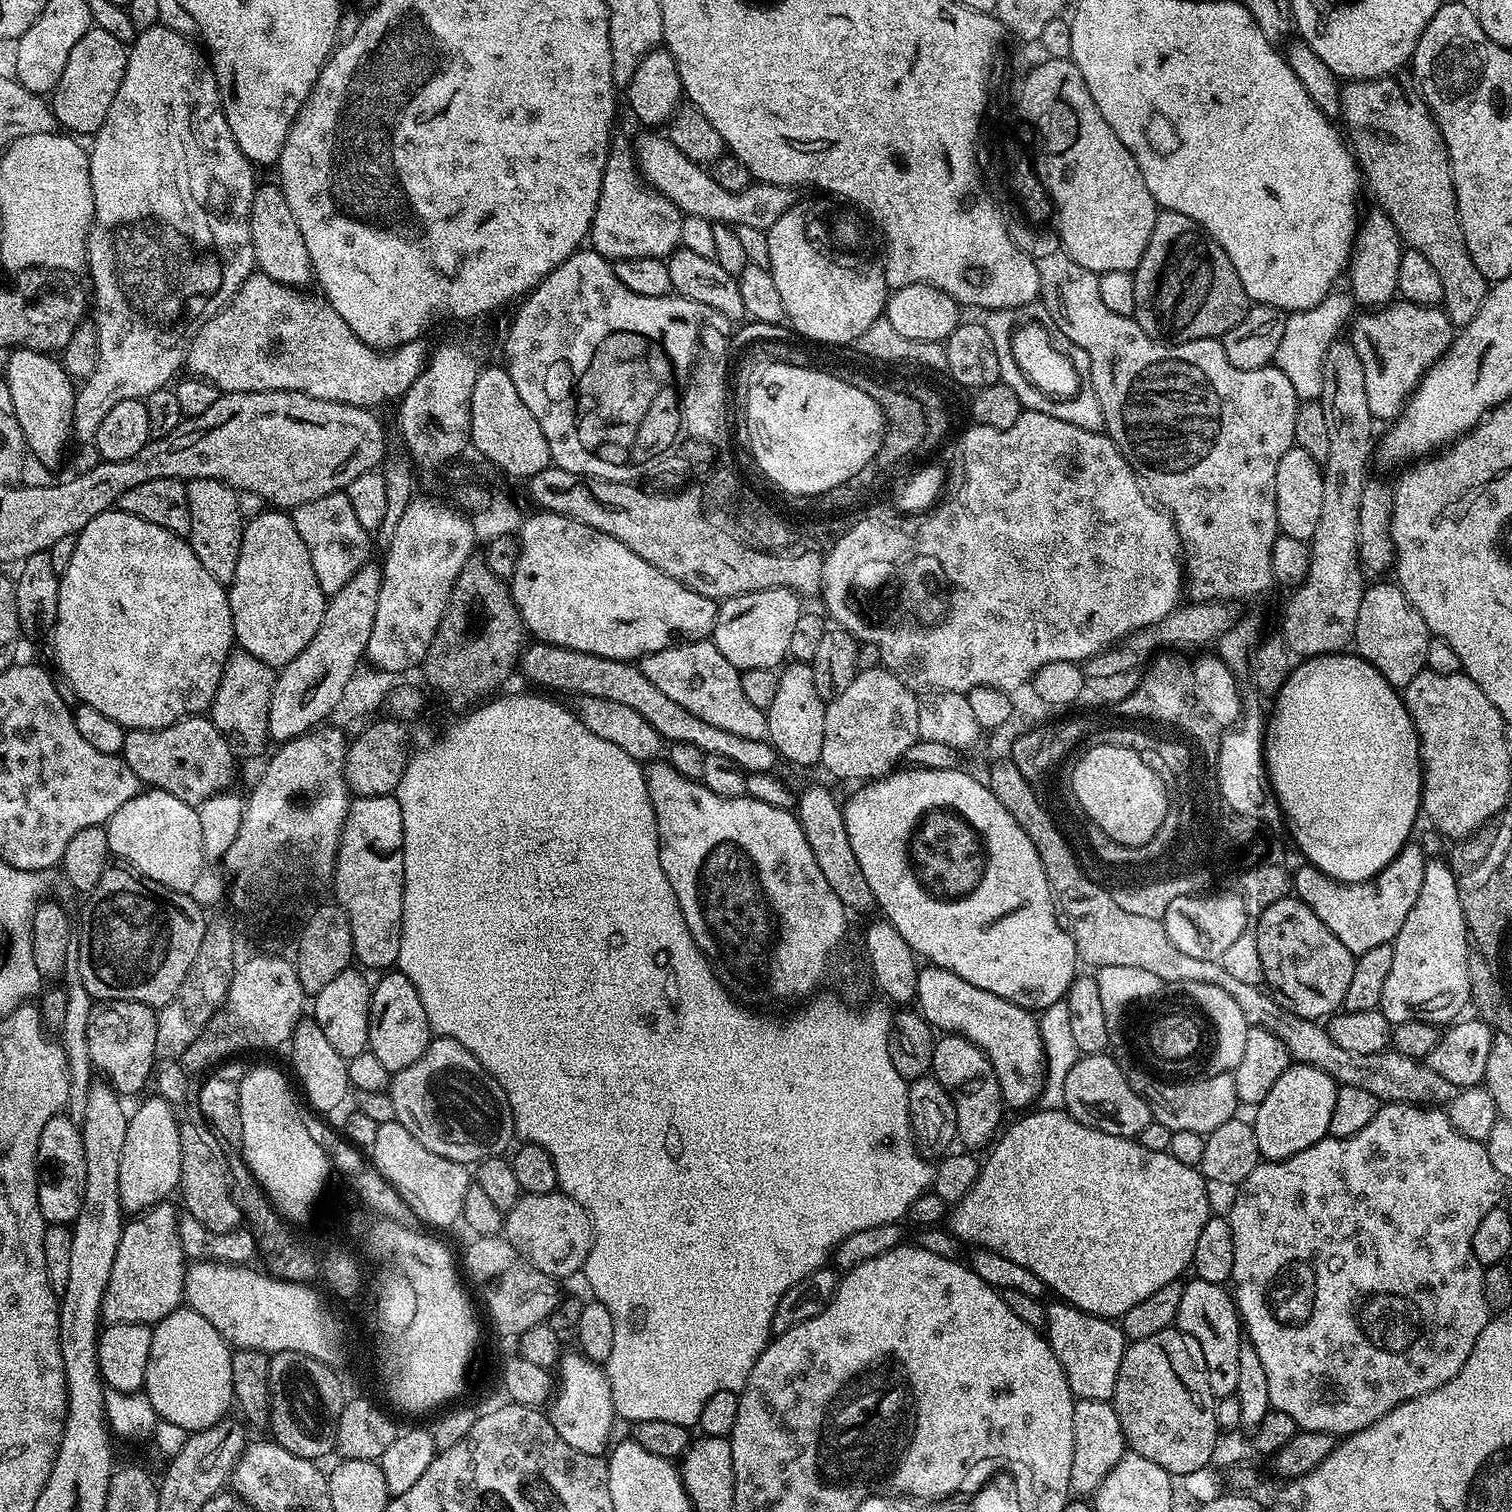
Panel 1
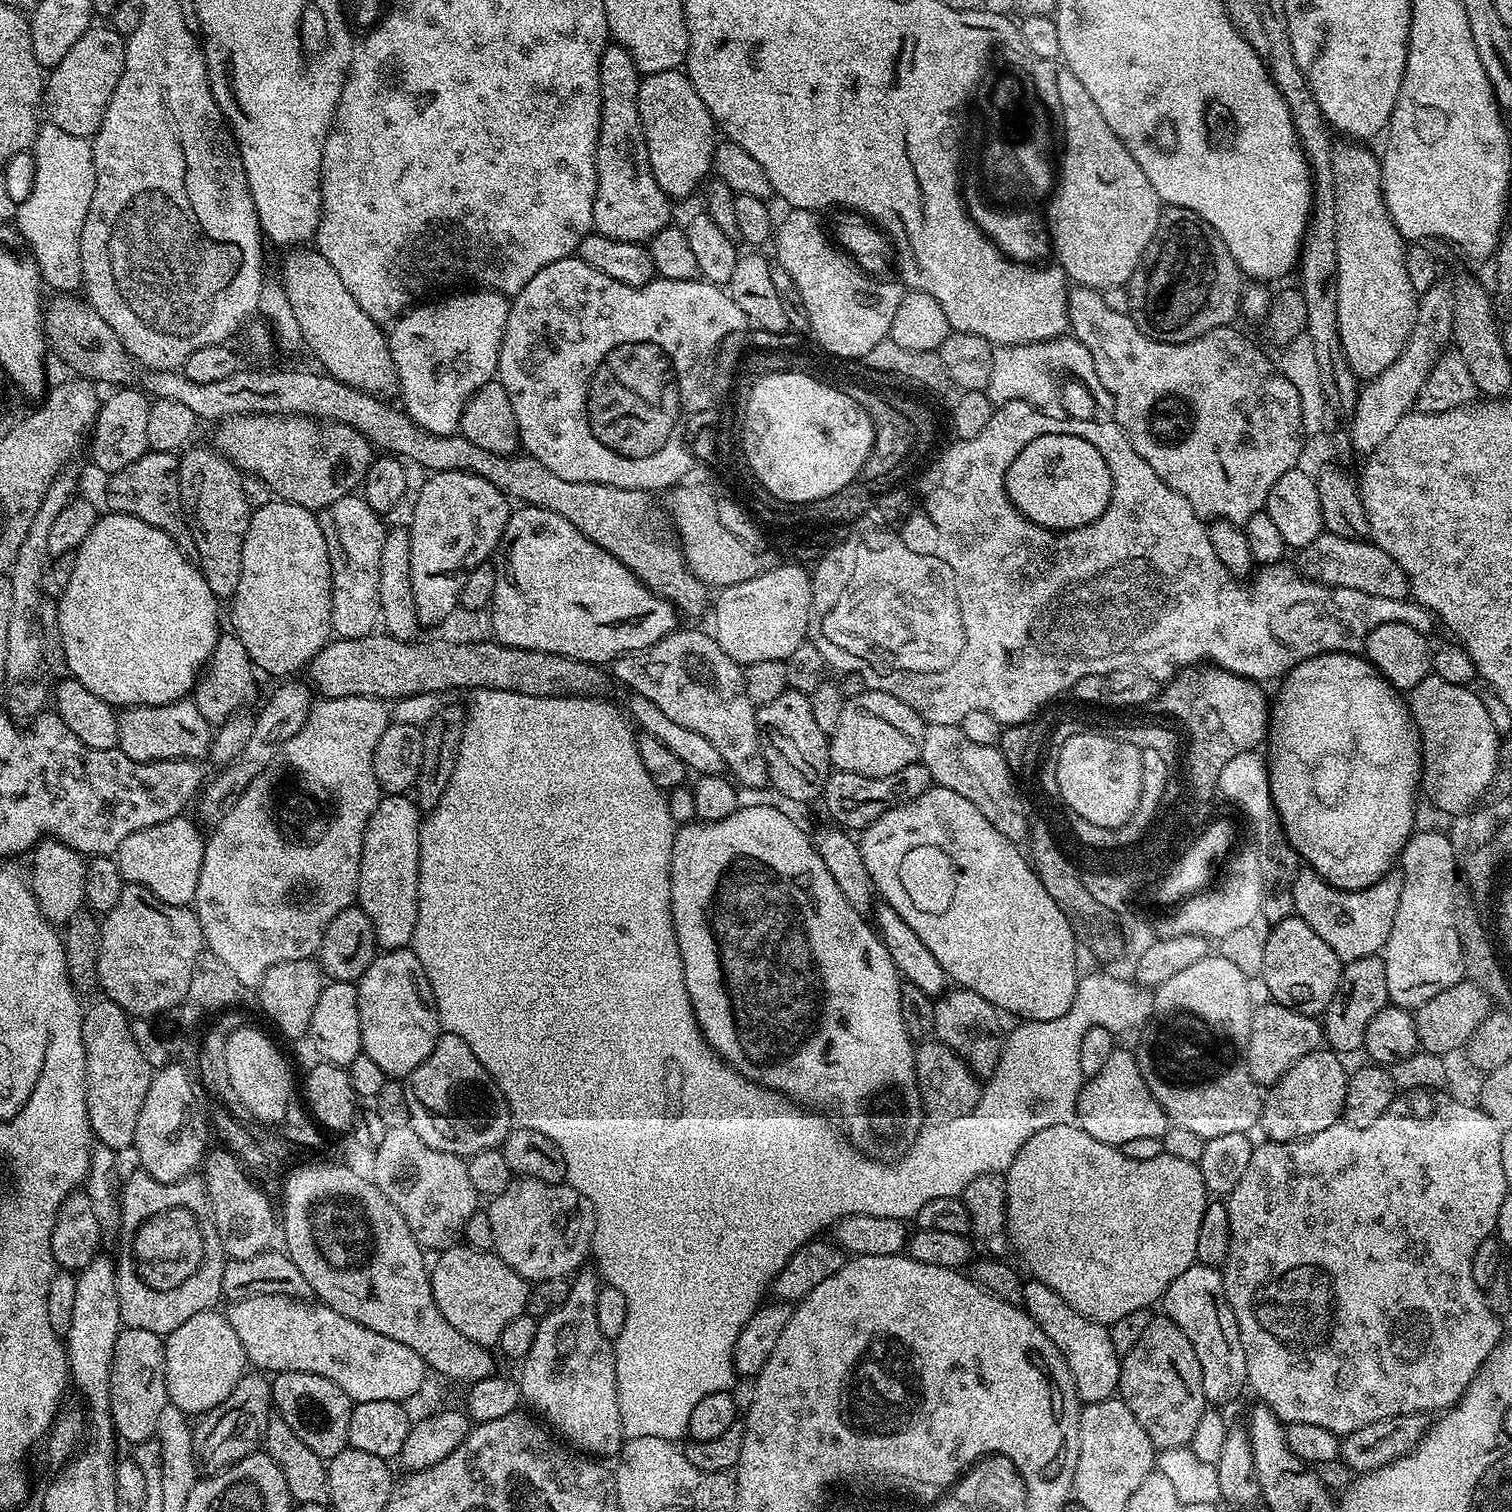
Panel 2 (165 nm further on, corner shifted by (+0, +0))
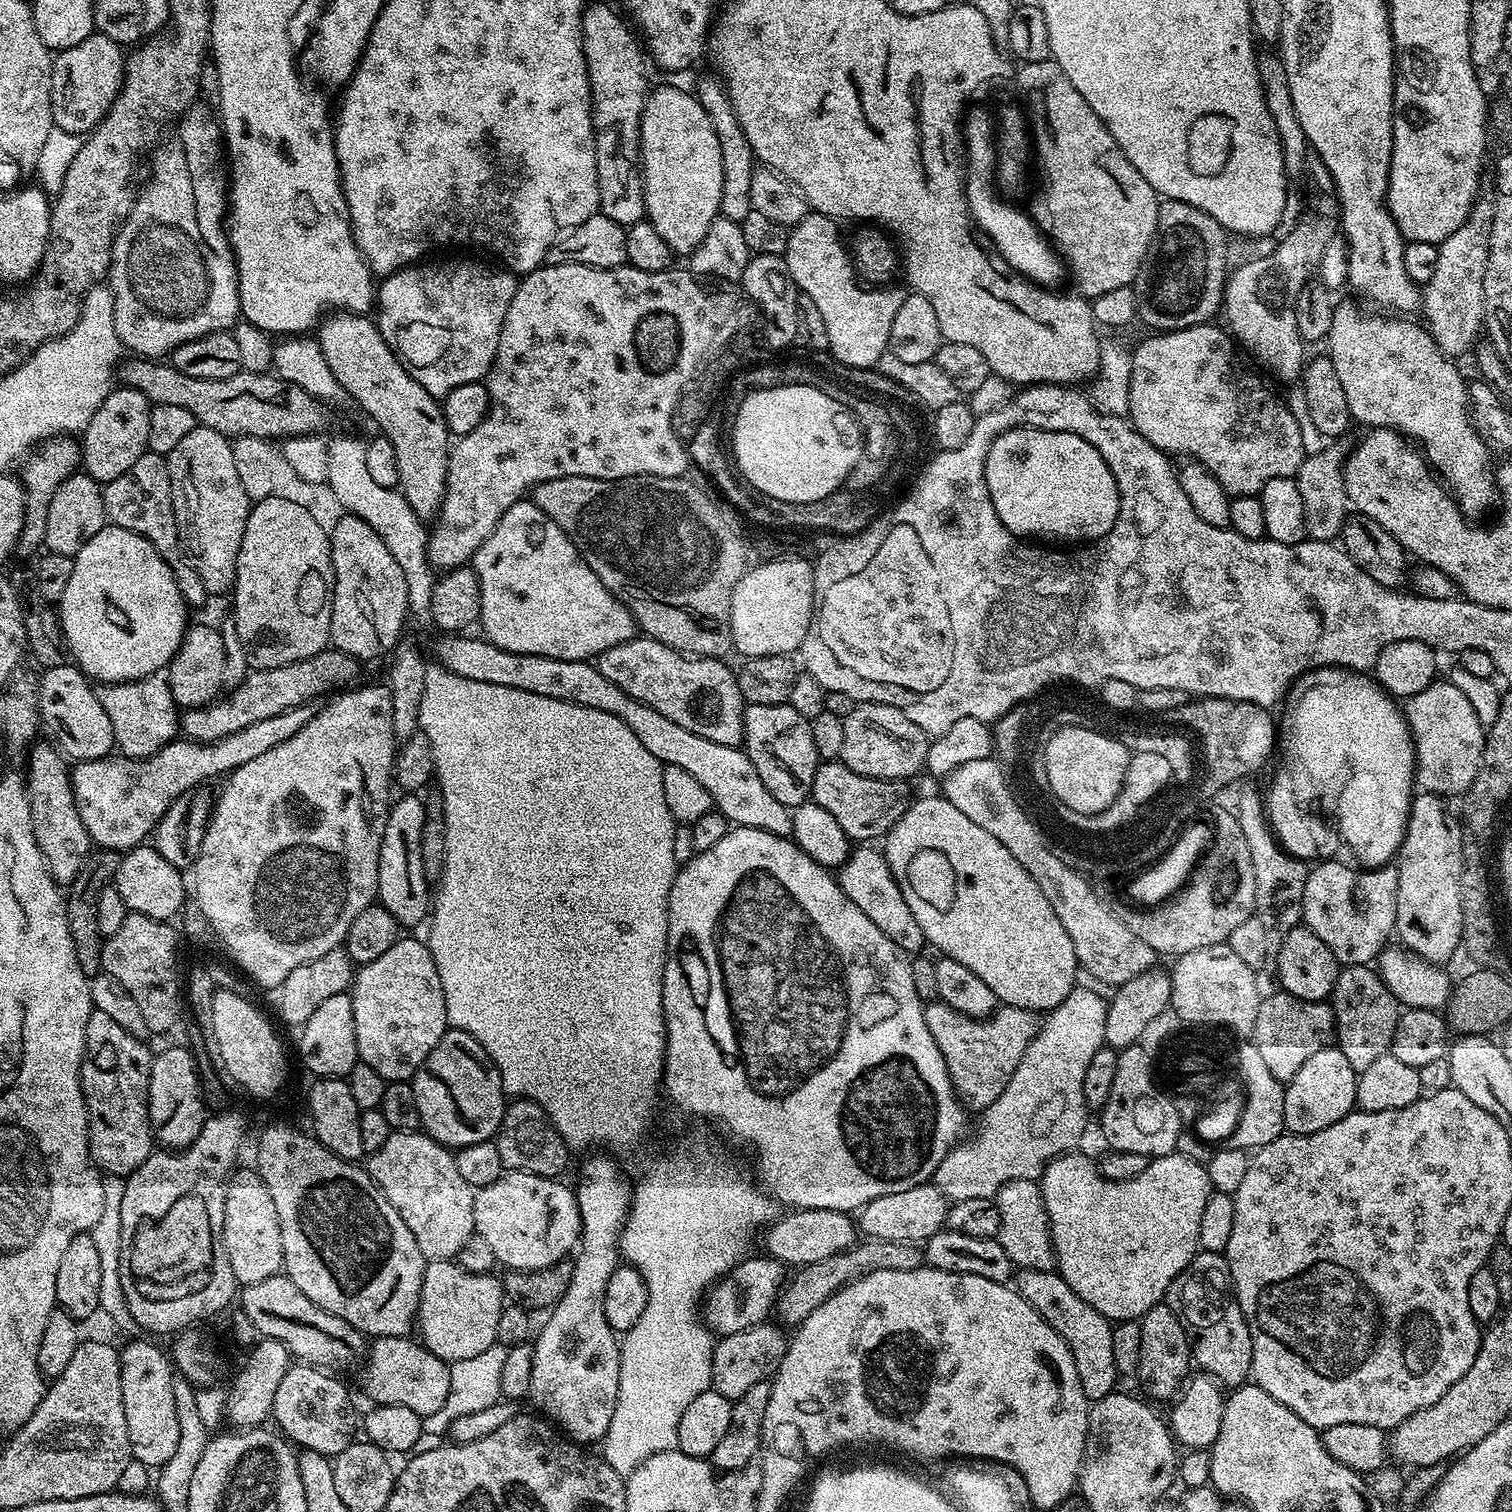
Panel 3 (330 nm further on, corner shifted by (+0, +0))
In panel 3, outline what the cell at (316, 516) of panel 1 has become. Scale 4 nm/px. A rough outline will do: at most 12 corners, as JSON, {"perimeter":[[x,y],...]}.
{"perimeter":[[362,518],[330,534],[330,644],[391,653],[405,575]]}

